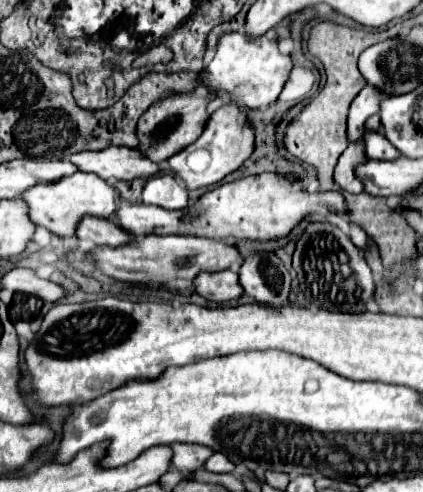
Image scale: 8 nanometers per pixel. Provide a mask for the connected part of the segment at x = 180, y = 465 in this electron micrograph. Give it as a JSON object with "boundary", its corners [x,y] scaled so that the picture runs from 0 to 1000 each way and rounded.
{"boundary":[[[411,900],[407,921],[411,921],[407,945],[421,957],[459,957],[459,953],[473,953],[506,917],[492,909],[454,904],[454,900]]]}

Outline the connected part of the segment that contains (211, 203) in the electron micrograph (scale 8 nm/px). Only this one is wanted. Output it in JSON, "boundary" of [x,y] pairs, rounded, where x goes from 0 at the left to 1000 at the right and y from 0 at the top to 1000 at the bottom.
{"boundary":[[[619,352],[600,360],[577,360],[548,372],[530,372],[506,388],[487,388],[459,417],[397,429],[369,417],[312,417],[312,413],[279,413],[270,449],[284,465],[303,470],[317,482],[340,478],[463,478],[463,482],[496,482],[496,486],[657,486],[681,478],[728,433],[742,417],[771,421],[813,421],[813,400],[799,388],[775,392],[723,392],[723,388],[686,388],[686,364],[662,364],[643,352]]]}

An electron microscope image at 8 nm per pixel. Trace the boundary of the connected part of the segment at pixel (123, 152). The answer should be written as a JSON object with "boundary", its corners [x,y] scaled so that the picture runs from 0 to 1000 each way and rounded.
{"boundary":[[[251,299],[246,307],[189,307],[151,319],[175,331],[184,348],[227,352],[246,368],[355,360],[374,348],[374,335],[340,323],[326,307],[303,299]]]}

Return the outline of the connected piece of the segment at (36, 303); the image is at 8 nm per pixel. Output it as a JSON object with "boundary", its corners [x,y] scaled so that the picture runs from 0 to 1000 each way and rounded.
{"boundary":[[[33,596],[19,616],[24,648],[28,652],[76,652],[90,644],[99,620],[104,612],[95,604],[80,604],[66,596]]]}

